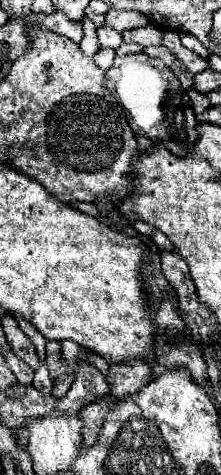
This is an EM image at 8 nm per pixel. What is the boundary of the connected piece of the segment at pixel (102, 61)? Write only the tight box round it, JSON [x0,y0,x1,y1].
[94,49,114,69]

